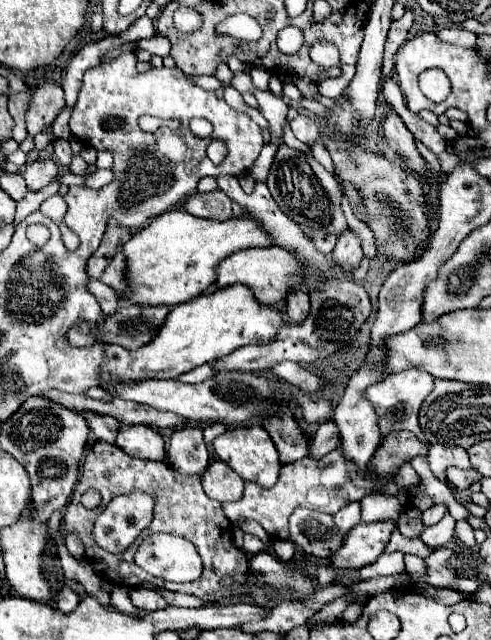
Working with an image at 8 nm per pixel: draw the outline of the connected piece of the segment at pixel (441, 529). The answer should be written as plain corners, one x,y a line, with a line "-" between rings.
446,513
446,517
432,525
432,527
426,527
420,535
420,539
430,547
430,549
440,549
442,545
450,543
450,539
454,537
454,519
450,513

